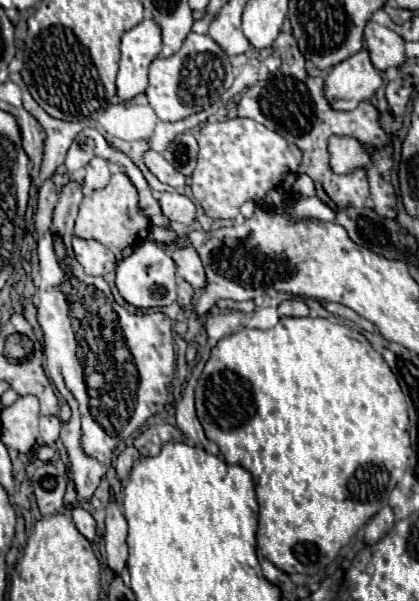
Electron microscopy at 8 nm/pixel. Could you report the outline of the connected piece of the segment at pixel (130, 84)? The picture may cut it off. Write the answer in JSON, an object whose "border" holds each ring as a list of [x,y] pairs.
{"border":[[[153,19],[129,29],[121,39],[121,61],[117,73],[117,101],[133,99],[147,89],[147,67],[161,51],[161,33]]]}

